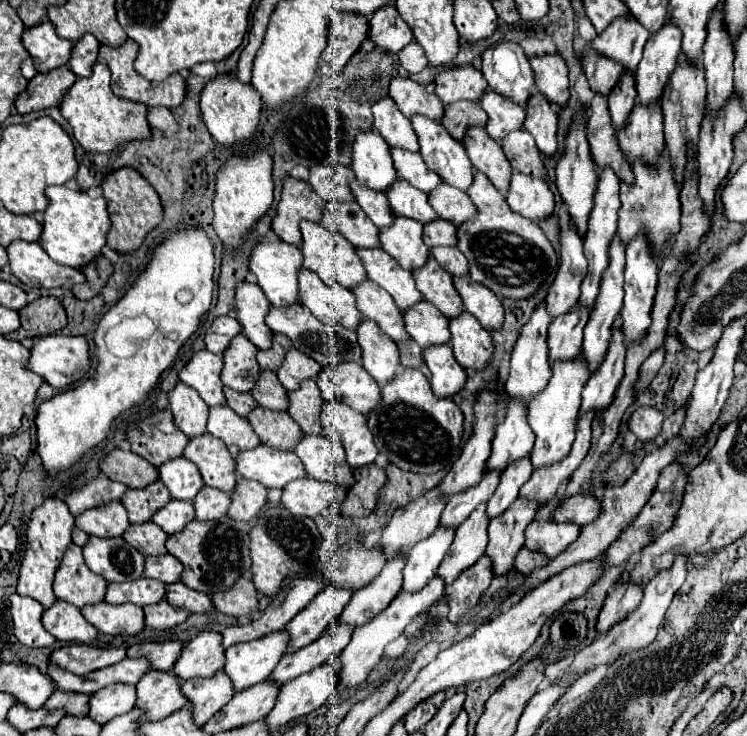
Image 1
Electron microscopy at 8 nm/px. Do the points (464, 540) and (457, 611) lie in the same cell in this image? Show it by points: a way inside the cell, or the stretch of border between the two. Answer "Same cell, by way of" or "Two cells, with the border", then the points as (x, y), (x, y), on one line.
Two cells, with the border (445, 586), (453, 584), (453, 581), (456, 581), (457, 577), (460, 577), (464, 570), (473, 566), (485, 555)

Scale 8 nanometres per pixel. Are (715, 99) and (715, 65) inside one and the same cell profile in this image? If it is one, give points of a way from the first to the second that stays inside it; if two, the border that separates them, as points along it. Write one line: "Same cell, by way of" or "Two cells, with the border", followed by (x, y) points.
Same cell, by way of (711, 92)

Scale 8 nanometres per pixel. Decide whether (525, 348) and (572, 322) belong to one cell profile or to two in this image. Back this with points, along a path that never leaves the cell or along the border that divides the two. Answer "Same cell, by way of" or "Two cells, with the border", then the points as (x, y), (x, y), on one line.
Two cells, with the border (551, 321), (550, 327), (548, 328), (547, 339), (548, 360), (551, 365)

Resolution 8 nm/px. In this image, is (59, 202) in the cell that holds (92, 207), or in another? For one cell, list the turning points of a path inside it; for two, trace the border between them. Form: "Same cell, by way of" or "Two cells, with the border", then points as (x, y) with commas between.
Same cell, by way of (77, 208)

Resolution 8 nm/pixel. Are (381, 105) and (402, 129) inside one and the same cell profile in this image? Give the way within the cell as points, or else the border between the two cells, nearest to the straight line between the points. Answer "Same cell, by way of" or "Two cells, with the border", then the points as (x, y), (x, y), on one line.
Same cell, by way of (393, 135)

